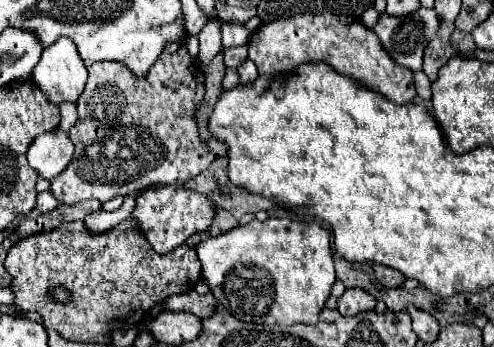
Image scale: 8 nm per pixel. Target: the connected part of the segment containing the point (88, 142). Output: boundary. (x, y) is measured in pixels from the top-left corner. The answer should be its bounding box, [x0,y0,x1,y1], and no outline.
[50,41,216,205]

